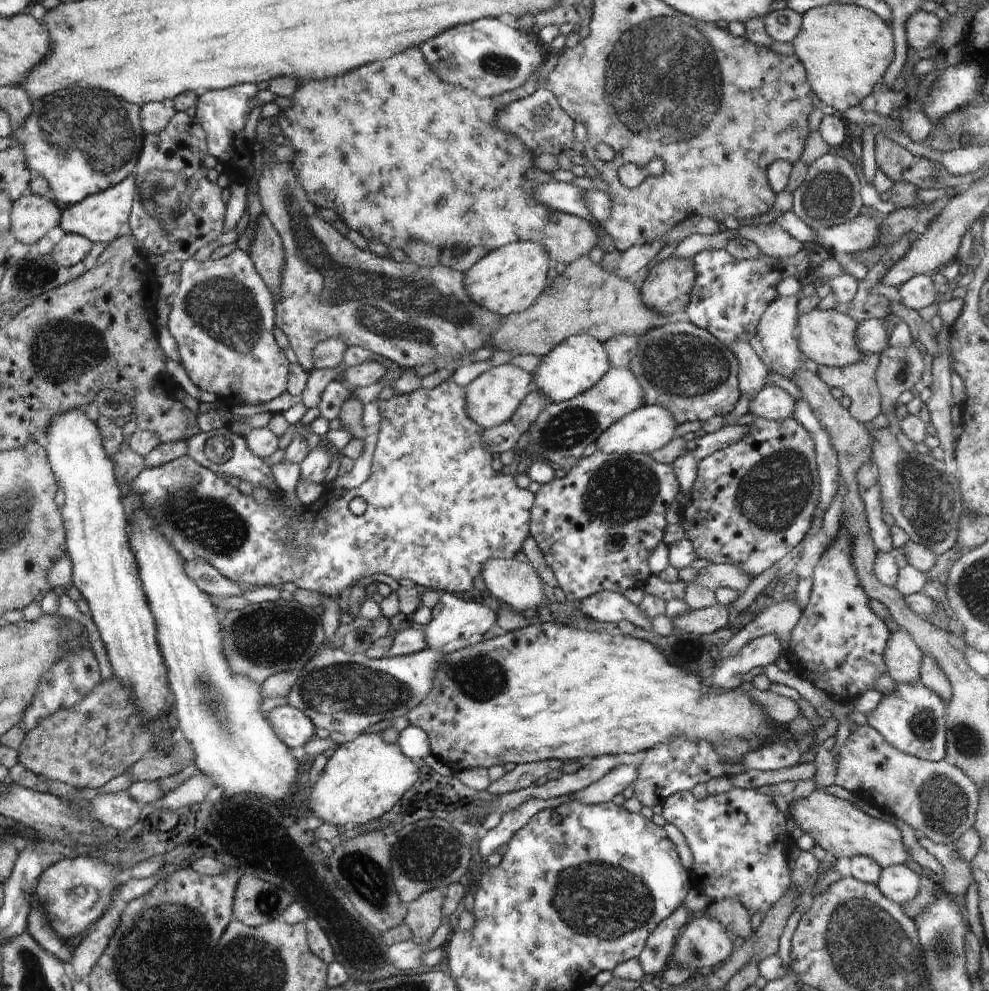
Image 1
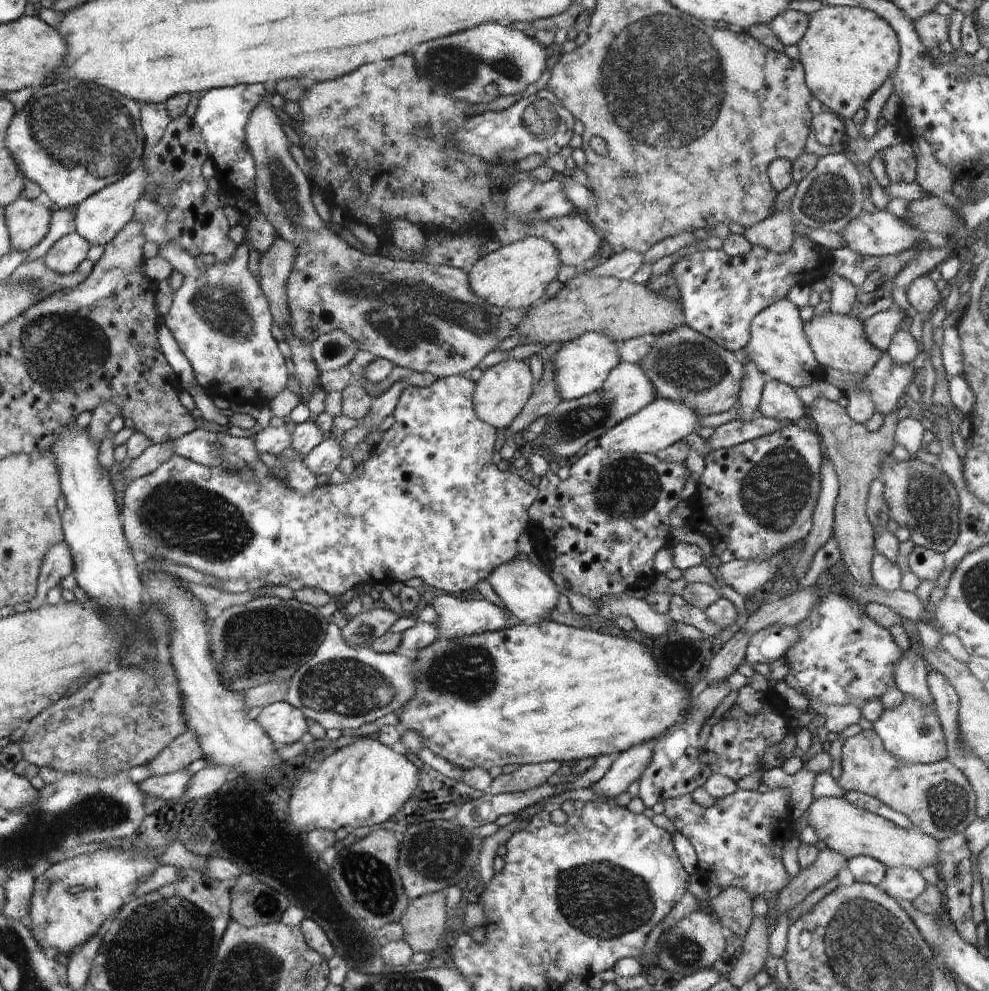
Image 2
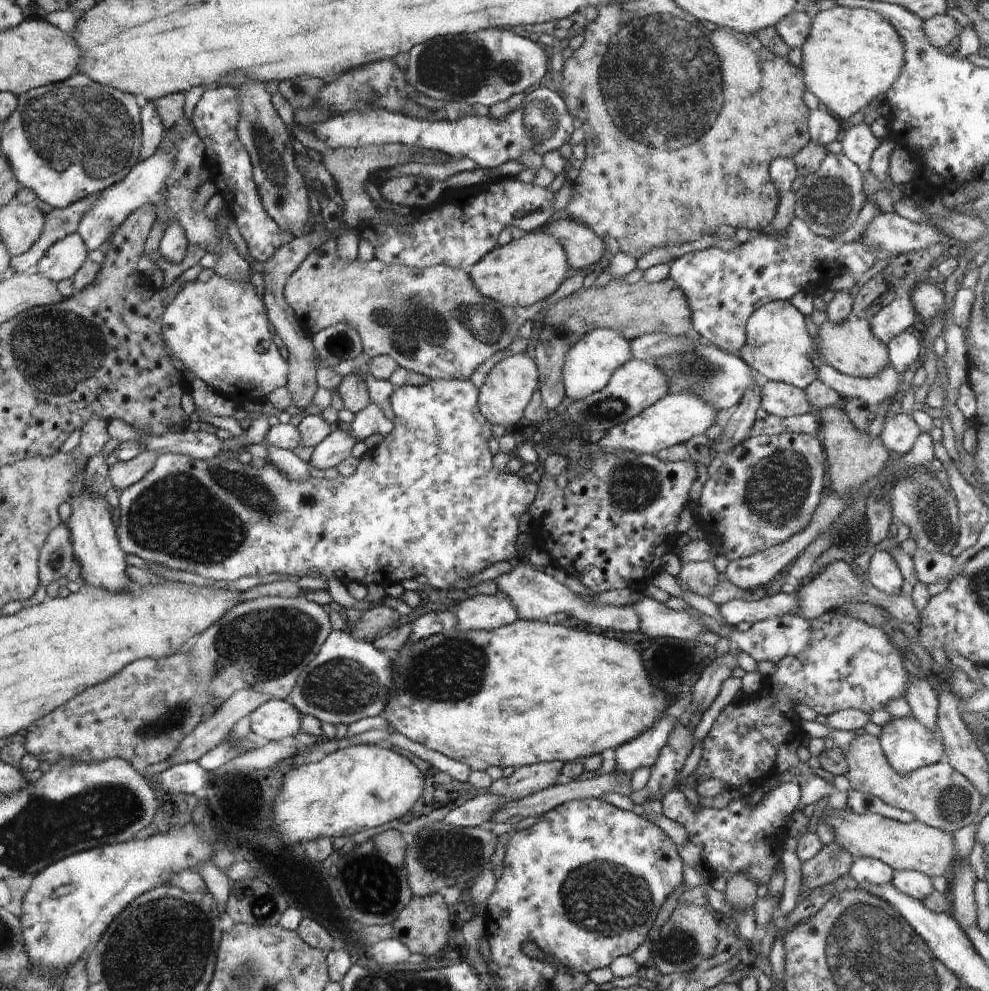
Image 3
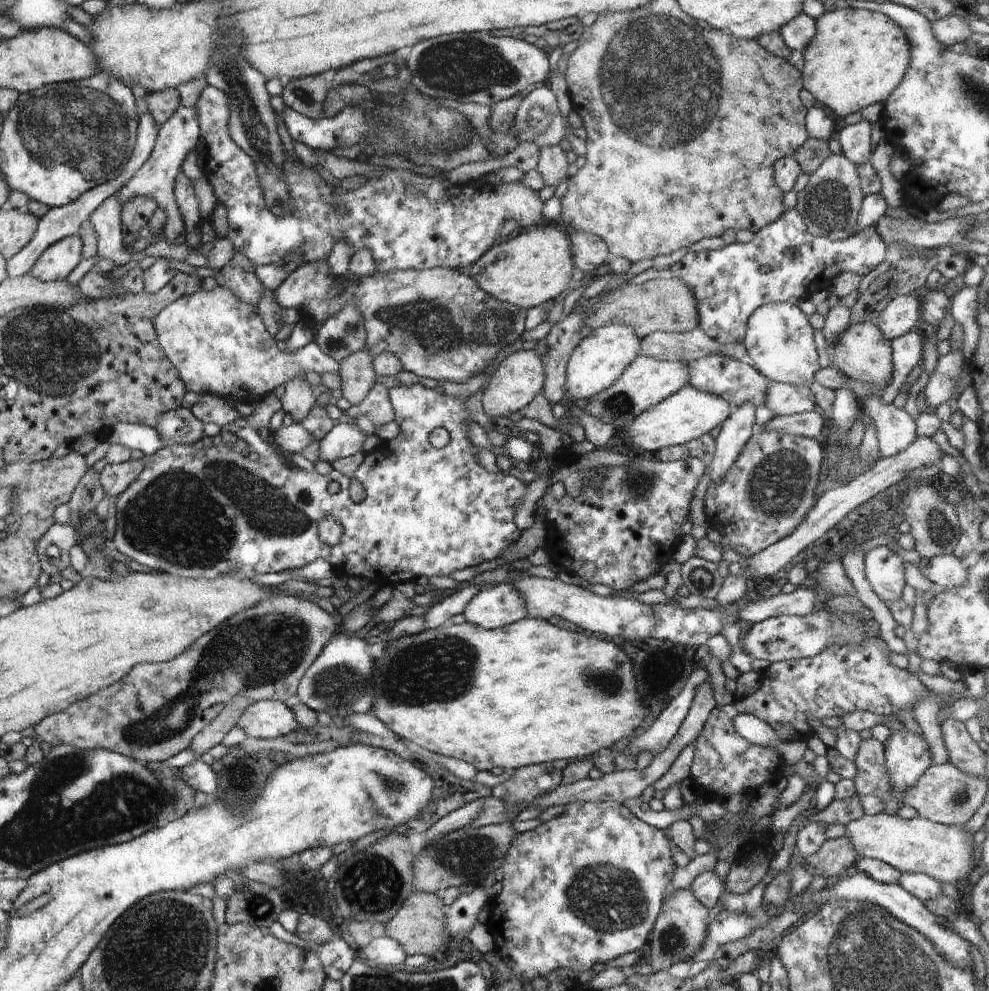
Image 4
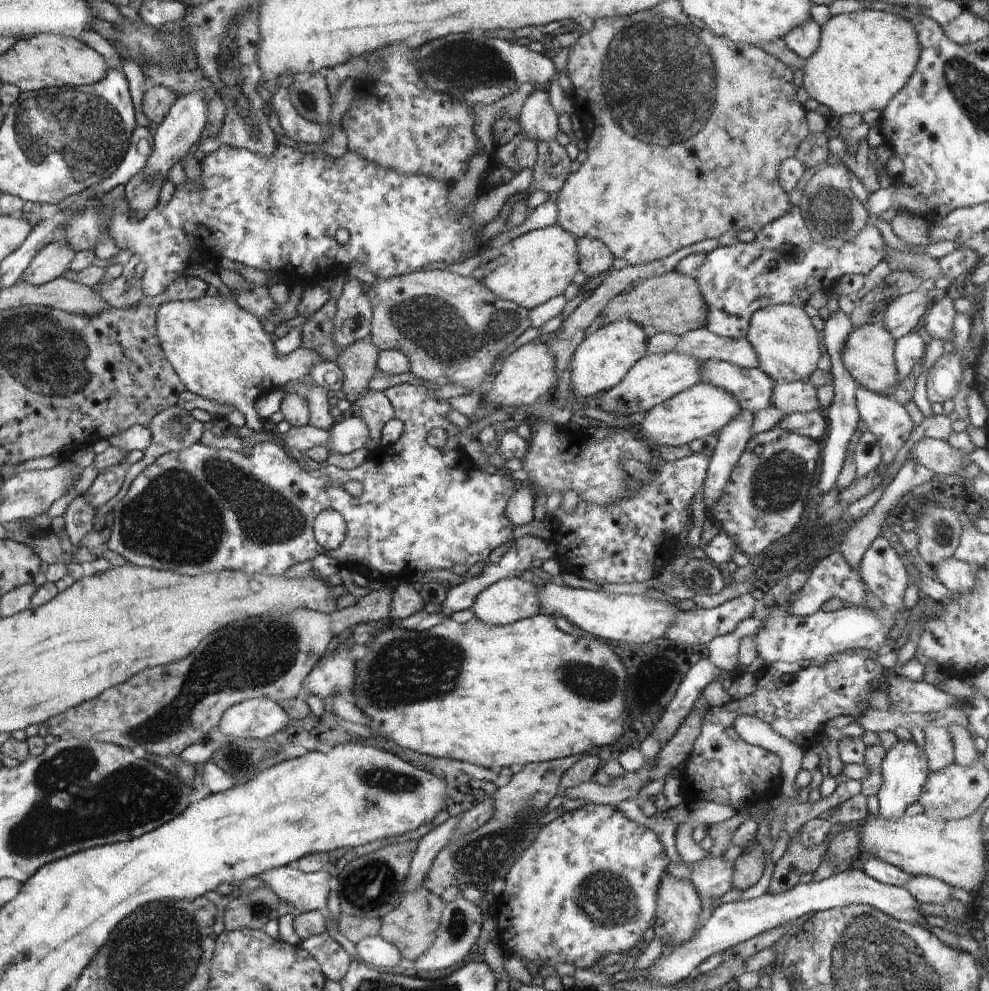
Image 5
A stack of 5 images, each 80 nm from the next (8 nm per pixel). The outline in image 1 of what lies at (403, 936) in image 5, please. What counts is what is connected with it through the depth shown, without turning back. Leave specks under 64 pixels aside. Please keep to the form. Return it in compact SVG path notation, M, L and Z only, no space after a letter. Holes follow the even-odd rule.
M444 889L423 892L416 900L407 905L405 923L410 927L412 941L425 945L433 932L443 922L442 905Z

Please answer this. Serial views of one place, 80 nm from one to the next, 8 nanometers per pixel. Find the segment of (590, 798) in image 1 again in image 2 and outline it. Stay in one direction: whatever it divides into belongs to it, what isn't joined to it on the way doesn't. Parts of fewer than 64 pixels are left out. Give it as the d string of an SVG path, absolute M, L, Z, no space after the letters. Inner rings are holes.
M655 741L636 745L619 753L609 771L590 788L600 796L615 798L627 792L628 786L638 780L652 758Z

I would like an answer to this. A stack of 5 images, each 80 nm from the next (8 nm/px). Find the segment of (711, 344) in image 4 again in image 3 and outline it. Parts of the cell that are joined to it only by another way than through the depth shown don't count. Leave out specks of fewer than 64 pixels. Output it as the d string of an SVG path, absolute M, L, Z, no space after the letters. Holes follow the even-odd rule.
M694 332L690 335L671 337L664 333L650 333L640 335L630 340L630 354L632 359L652 363L658 357L666 356L673 352L692 350L700 340Z

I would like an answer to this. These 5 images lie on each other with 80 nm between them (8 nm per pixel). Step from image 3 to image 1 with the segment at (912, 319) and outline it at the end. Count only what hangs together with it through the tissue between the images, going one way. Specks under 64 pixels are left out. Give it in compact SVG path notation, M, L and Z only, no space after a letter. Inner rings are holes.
M884 319L862 321L856 329L856 348L862 355L882 354L889 346L889 334L884 326Z

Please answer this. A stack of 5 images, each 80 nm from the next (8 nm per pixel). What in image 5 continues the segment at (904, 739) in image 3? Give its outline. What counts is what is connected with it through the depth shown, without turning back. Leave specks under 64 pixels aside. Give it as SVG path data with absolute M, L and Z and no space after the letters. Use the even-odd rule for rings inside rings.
M898 739L890 748L881 764L883 783L876 796L879 800L879 814L887 819L897 819L905 815L905 810L916 803L929 775L925 750L913 740Z

